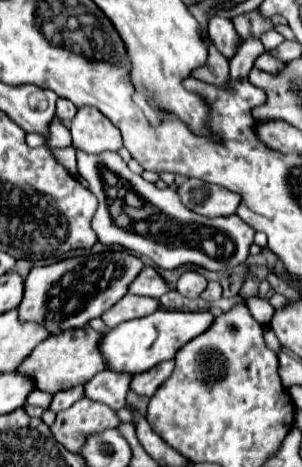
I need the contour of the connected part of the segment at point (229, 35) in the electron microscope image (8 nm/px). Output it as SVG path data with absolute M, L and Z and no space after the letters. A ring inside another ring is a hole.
M212 17L208 23L208 31L210 31L210 37L212 37L214 45L218 47L218 51L226 59L232 59L236 55L238 47L242 45L242 37L234 31L232 21L222 19L222 17Z

